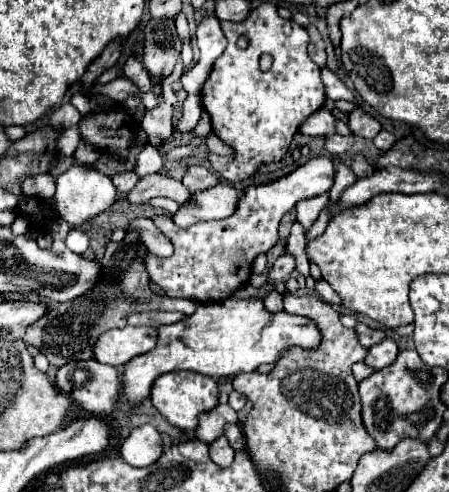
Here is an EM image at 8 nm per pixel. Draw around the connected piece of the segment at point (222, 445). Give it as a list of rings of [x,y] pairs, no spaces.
[[[217,437],[211,445],[209,445],[209,455],[211,459],[219,465],[219,467],[229,467],[233,463],[235,457],[235,449],[225,441],[225,437]]]

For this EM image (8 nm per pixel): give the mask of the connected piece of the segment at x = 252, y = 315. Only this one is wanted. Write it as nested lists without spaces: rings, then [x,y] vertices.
[[[249,297],[249,299],[227,299],[221,303],[209,303],[209,305],[199,305],[199,309],[185,317],[179,323],[173,325],[163,325],[159,327],[159,341],[157,347],[151,353],[139,355],[133,361],[125,365],[123,371],[123,395],[129,405],[141,403],[145,397],[149,397],[153,381],[169,371],[195,371],[201,375],[209,377],[235,377],[237,373],[249,373],[255,371],[263,363],[275,363],[283,357],[285,351],[299,347],[299,349],[317,349],[321,345],[321,331],[317,329],[317,323],[309,317],[301,315],[291,315],[291,313],[269,313],[263,309],[263,301],[259,297]]]

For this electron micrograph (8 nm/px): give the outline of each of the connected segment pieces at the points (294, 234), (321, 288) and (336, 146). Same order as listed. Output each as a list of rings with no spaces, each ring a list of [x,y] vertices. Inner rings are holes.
[[[293,223],[291,227],[291,235],[289,235],[289,241],[287,241],[287,251],[301,251],[305,247],[307,239],[305,239],[305,231],[299,223]]]
[[[319,281],[319,283],[315,285],[315,289],[317,289],[317,293],[319,293],[319,297],[321,297],[323,301],[327,301],[327,303],[331,303],[331,305],[341,305],[341,297],[337,297],[337,293],[335,293],[325,281]]]
[[[331,135],[331,137],[325,137],[325,149],[333,155],[341,155],[345,151],[349,151],[355,143],[355,137],[353,135],[347,135],[347,137],[341,137],[341,135]]]

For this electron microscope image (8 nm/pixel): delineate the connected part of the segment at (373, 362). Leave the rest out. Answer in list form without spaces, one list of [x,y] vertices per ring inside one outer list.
[[[387,337],[379,345],[373,345],[369,349],[369,355],[367,355],[365,363],[371,365],[371,367],[375,367],[375,369],[383,369],[385,365],[389,365],[389,363],[393,363],[397,359],[397,353],[399,353],[397,343]]]

